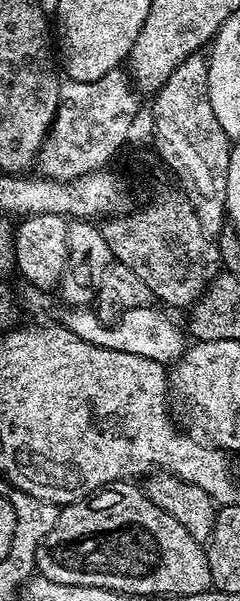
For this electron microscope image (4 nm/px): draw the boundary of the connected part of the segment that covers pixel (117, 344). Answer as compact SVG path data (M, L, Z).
M68 306L63 309L59 323L70 334L78 334L82 342L102 346L106 350L122 350L122 354L138 354L138 358L150 358L154 362L168 366L176 361L186 347L186 332L167 316L167 311L156 306L147 308L126 308L119 313L120 324L103 324L88 306Z

